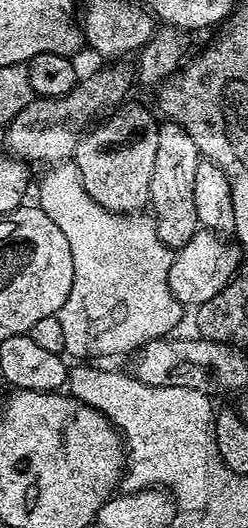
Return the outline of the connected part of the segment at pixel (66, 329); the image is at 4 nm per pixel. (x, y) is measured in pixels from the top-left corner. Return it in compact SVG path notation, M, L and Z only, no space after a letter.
M58 161L45 171L39 184L37 204L60 227L73 256L73 286L55 320L59 324L64 353L75 360L85 360L87 356L128 355L145 342L168 337L170 331L180 324L185 308L173 298L168 288L169 266L174 253L161 242L154 217L140 211L119 213L105 210L89 197L74 161Z

